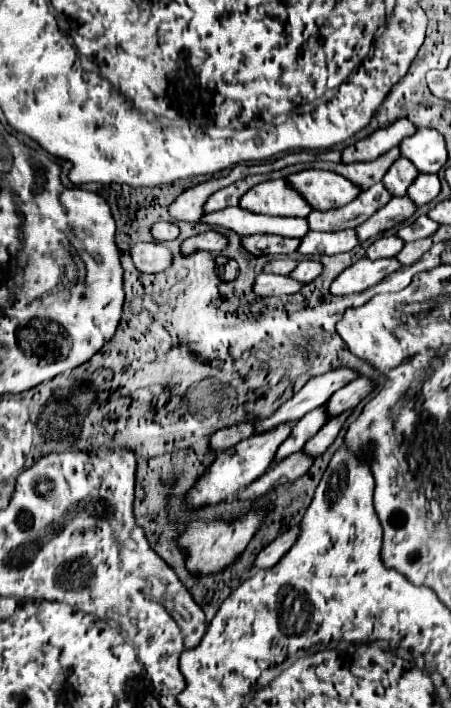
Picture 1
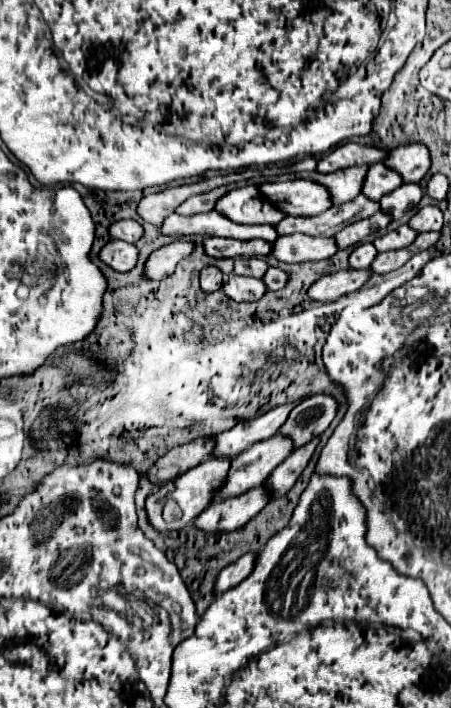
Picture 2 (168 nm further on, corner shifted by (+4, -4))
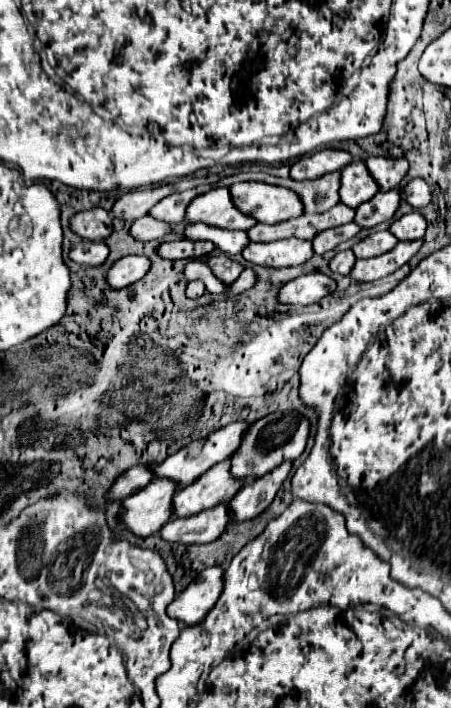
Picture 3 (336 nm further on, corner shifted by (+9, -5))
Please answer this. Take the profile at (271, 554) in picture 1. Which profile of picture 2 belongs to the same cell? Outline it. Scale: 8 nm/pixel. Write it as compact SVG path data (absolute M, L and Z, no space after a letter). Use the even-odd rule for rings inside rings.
M244 554L236 562L228 564L216 578L216 596L240 584L252 572L252 568L254 568L254 554Z

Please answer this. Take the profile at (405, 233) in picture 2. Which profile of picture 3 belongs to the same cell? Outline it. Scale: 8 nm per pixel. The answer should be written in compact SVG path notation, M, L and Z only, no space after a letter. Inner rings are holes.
M377 231L377 233L361 239L359 243L355 243L351 249L355 251L357 259L363 259L363 257L383 255L383 253L391 251L397 243L399 243L399 239L391 231Z

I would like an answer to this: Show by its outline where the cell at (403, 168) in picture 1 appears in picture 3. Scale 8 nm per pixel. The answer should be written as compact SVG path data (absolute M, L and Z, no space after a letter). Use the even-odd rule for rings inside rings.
M353 161L343 169L343 187L339 189L341 201L349 207L359 207L361 203L369 201L379 191L377 181L367 171L363 161Z

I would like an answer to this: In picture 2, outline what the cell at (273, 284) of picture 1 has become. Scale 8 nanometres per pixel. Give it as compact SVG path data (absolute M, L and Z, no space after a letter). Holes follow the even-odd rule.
M228 274L222 286L222 292L236 302L252 302L252 300L258 300L266 292L266 286L258 278Z

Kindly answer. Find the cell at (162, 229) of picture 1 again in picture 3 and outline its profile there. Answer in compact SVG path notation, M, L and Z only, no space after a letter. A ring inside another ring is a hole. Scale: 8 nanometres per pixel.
M91 209L71 219L71 229L89 241L103 241L111 235L111 215L105 209Z

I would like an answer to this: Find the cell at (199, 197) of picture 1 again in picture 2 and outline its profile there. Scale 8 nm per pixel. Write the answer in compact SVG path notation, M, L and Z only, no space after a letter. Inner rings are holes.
M202 182L198 184L186 184L186 186L176 186L176 188L166 188L156 194L148 194L138 202L138 212L140 218L146 222L152 222L154 226L160 226L166 216L174 212L174 208L184 202L184 198L190 198L194 194L204 194L210 188L206 188Z

